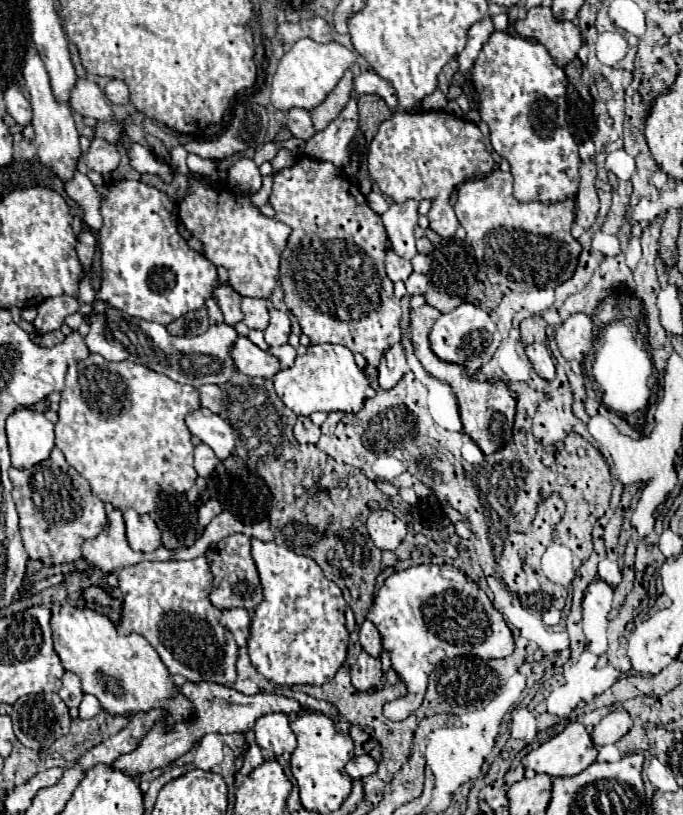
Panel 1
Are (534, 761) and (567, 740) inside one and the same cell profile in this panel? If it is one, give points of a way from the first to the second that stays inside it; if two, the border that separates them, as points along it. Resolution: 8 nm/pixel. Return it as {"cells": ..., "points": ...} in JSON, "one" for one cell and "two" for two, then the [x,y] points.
{"cells":"one","points":[[533,759]]}

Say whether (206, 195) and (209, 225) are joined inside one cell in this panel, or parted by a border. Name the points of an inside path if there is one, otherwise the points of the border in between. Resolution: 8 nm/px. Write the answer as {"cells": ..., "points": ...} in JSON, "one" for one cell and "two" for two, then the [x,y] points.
{"cells":"one","points":[[211,214]]}

